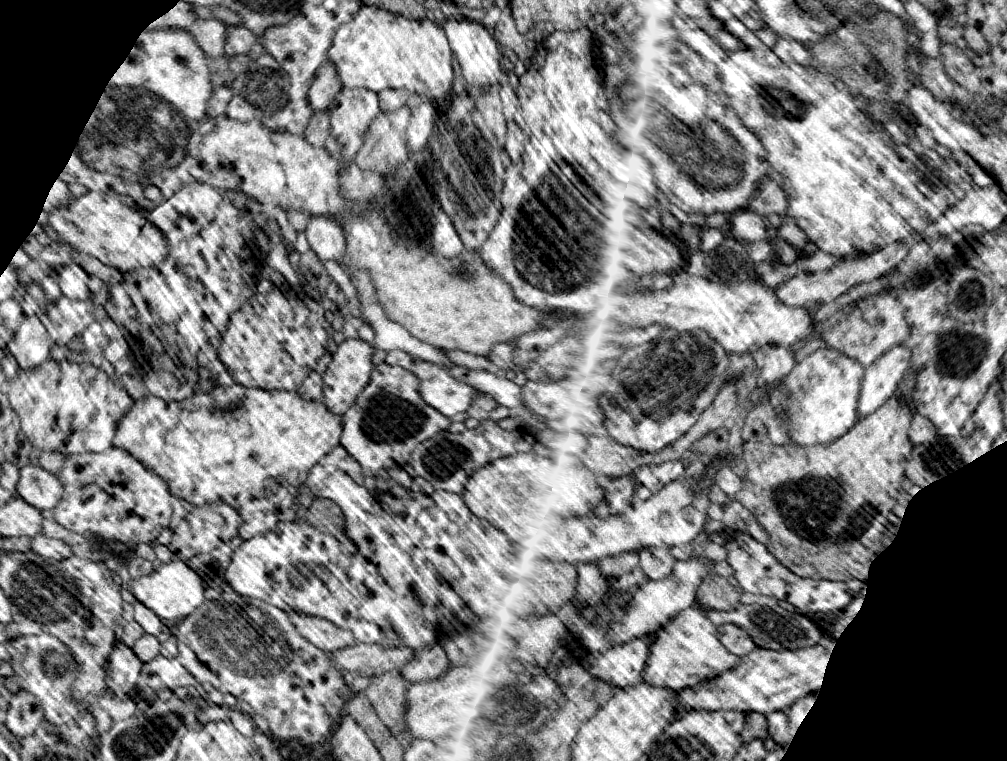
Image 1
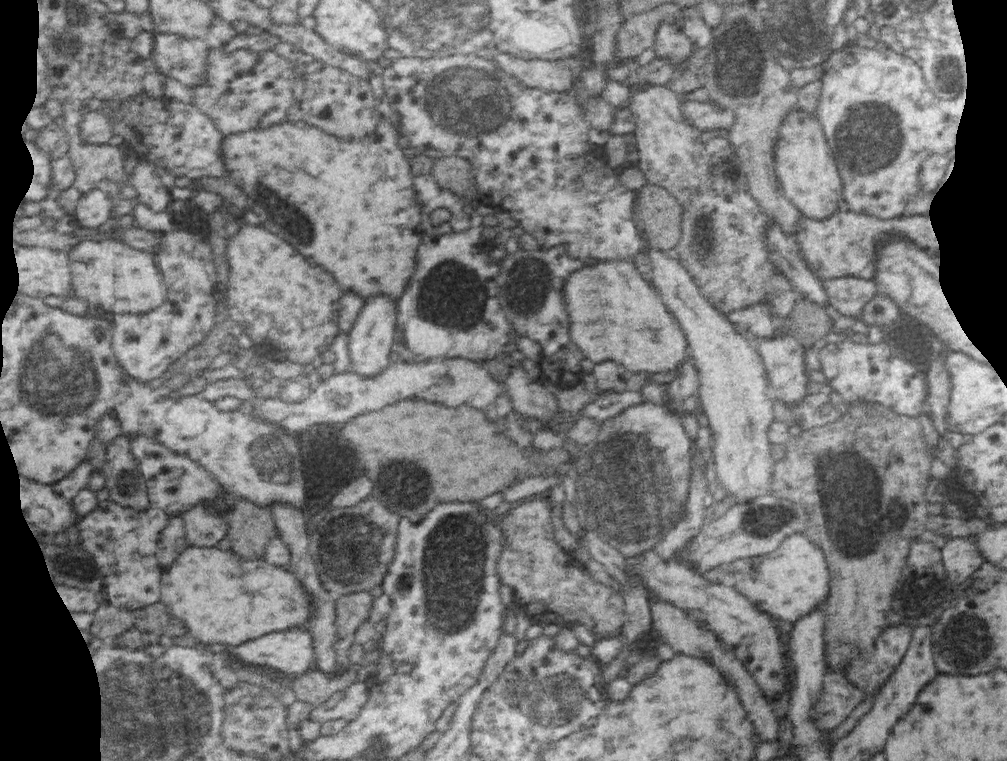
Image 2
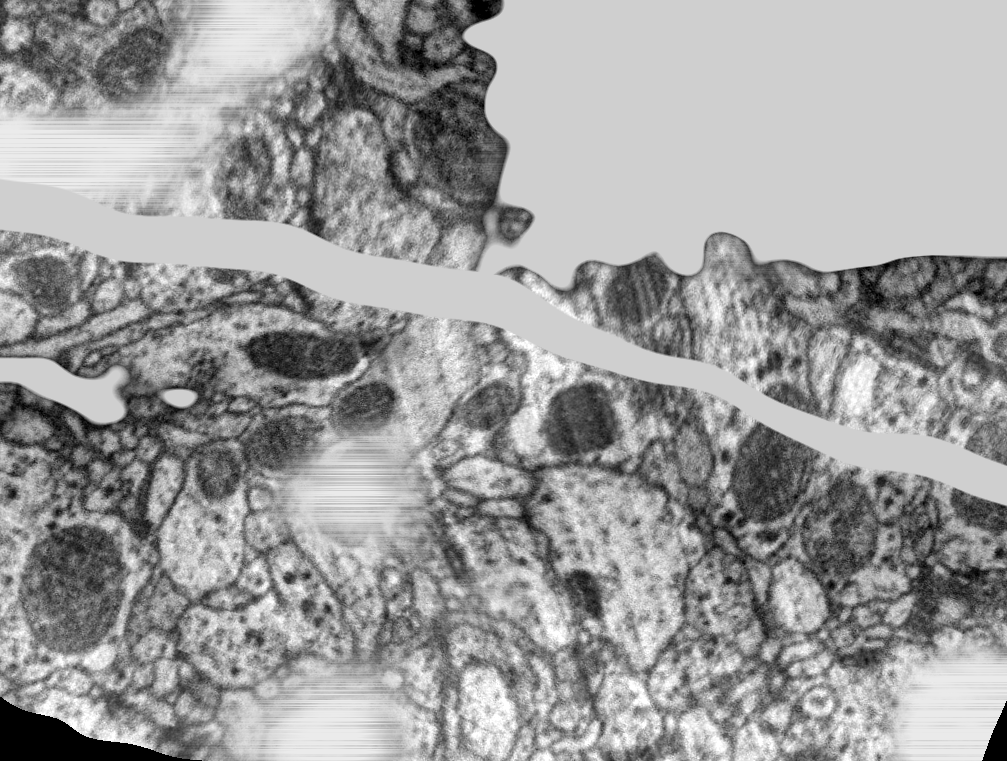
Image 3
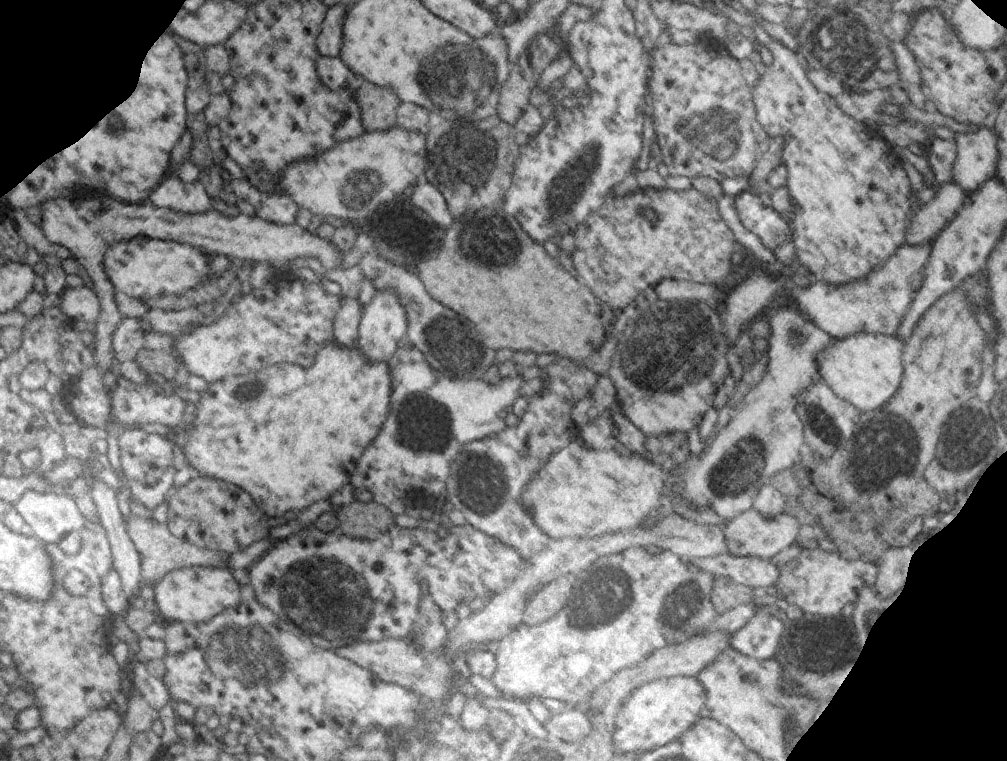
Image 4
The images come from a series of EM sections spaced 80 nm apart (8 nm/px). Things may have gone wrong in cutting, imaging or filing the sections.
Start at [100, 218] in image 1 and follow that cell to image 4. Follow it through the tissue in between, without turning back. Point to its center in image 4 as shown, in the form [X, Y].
[143, 268]

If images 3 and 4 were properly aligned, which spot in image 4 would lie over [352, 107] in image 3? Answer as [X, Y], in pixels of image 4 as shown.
[732, 254]

